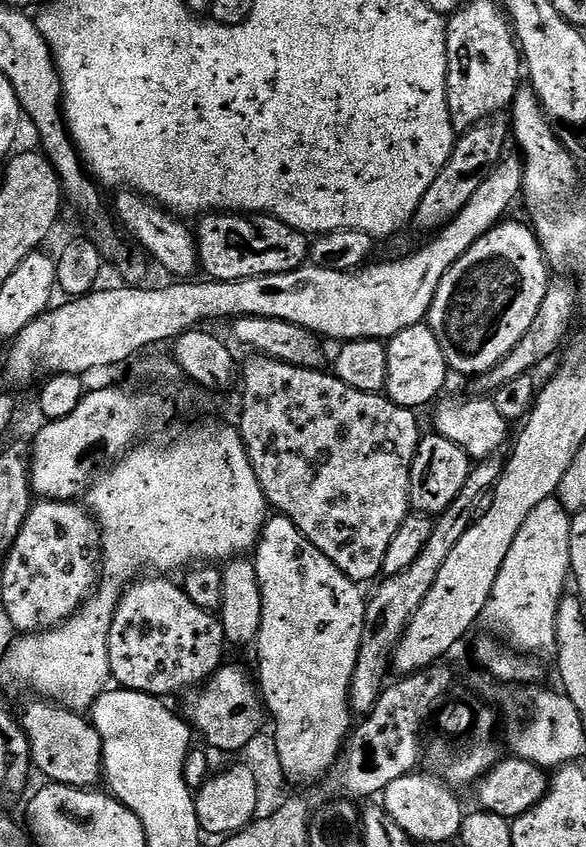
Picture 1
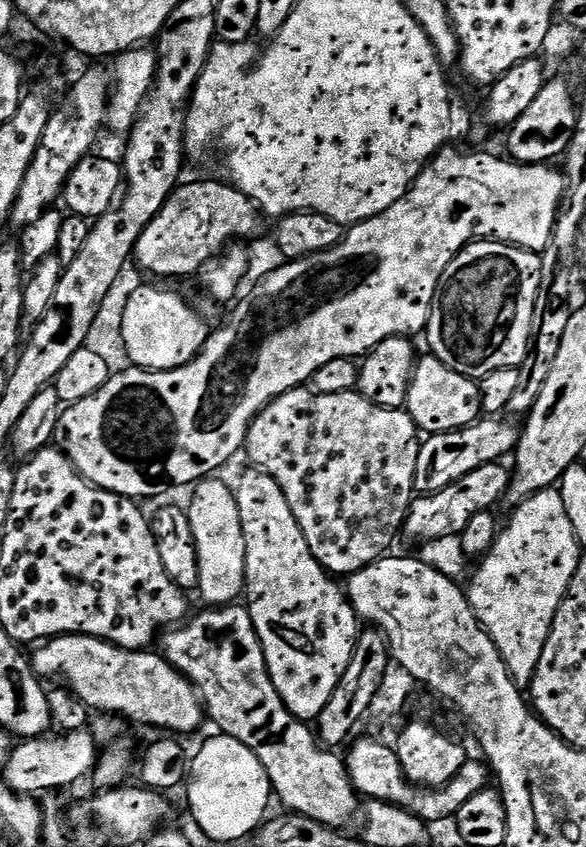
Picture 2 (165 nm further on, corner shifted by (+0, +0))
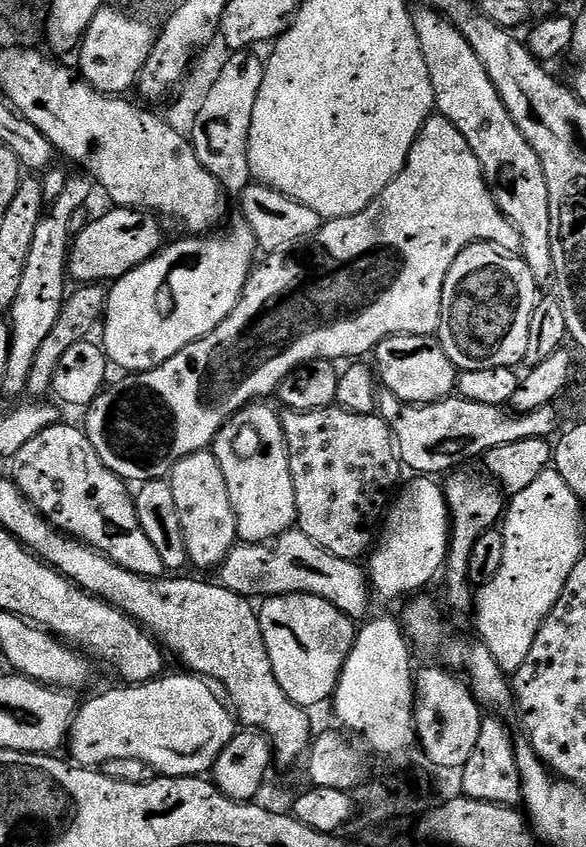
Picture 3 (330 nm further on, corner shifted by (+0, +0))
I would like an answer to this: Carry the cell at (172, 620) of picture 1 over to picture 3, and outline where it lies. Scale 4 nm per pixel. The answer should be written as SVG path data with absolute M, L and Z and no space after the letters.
M63 422L50 425L16 452L14 463L16 485L56 531L89 544L134 574L153 578L165 575L162 557L138 522L136 502L129 485L98 458L83 427L75 428Z

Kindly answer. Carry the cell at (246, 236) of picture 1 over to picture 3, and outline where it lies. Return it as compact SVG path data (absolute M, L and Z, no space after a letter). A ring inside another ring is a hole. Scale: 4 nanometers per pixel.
M109 207L105 216L92 218L80 233L73 235L68 249L68 274L81 285L115 282L130 270L142 266L165 243L161 221L151 212L138 208ZM160 223L160 224L159 224ZM164 240L164 241L163 241Z

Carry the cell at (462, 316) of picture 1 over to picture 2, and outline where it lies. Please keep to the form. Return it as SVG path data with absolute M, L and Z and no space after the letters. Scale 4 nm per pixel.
M478 240L467 244L446 266L446 270L440 279L440 285L436 291L436 300L432 304L432 313L428 319L426 337L431 355L436 356L450 370L458 370L458 374L479 378L486 374L494 374L494 370L506 370L507 368L519 368L526 358L526 350L530 346L530 322L534 322L534 302L538 302L538 286L540 285L540 275L542 274L542 262L539 255L528 252L524 248L515 248L513 244L502 244L498 240Z

